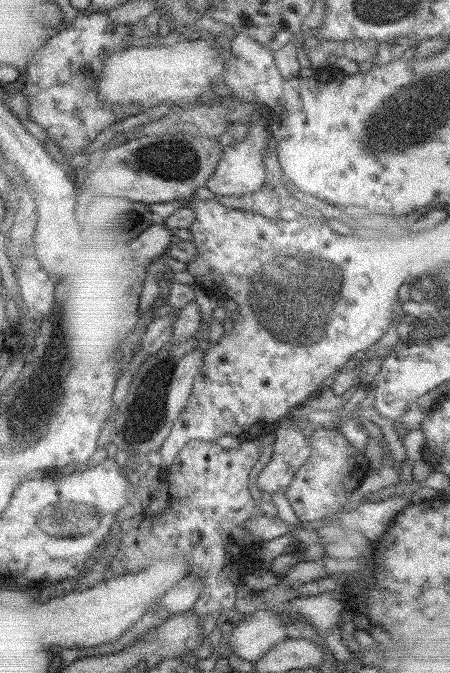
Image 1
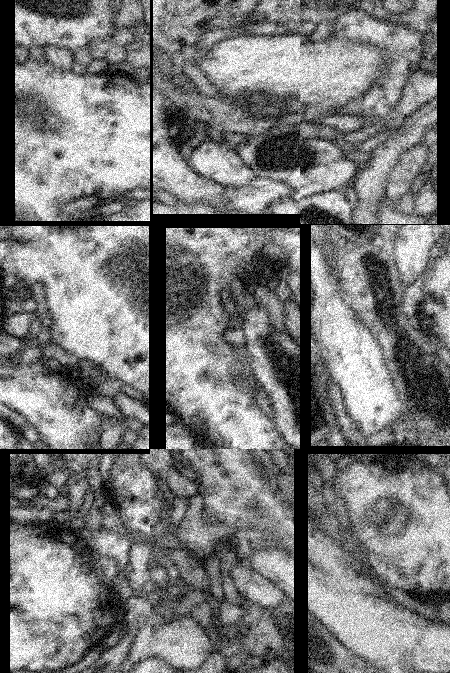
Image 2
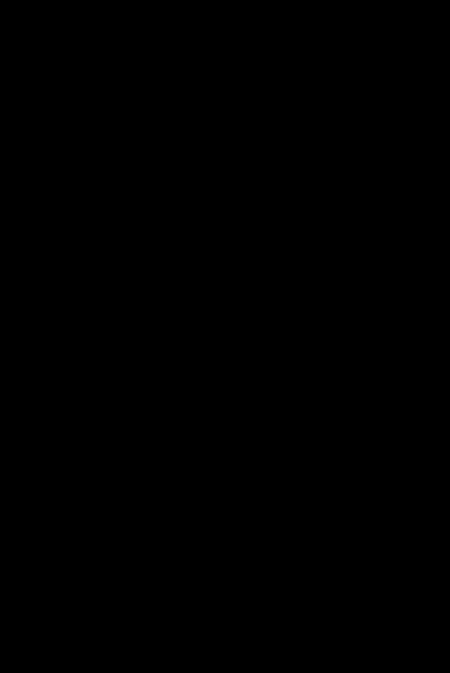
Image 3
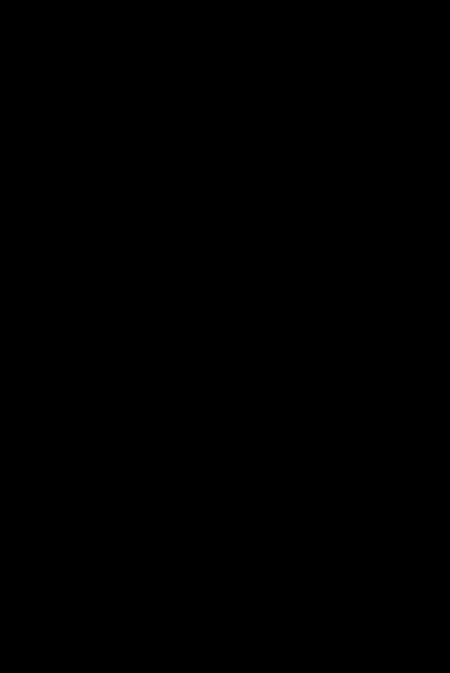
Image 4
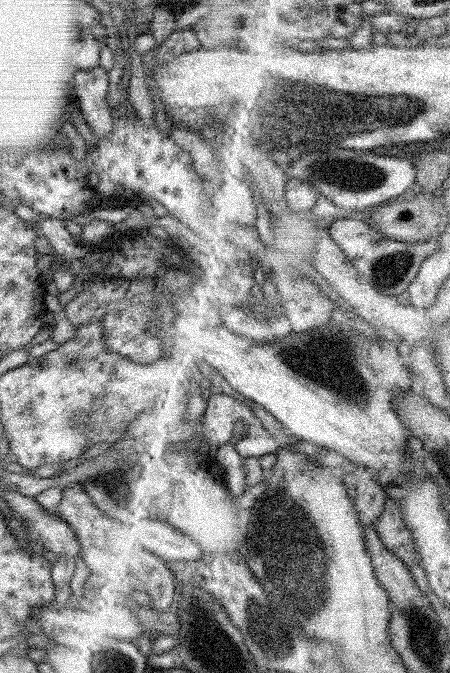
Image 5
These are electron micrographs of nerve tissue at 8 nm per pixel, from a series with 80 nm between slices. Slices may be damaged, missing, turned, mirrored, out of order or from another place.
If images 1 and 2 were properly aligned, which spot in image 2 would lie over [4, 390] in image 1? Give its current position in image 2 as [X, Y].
[442, 354]

